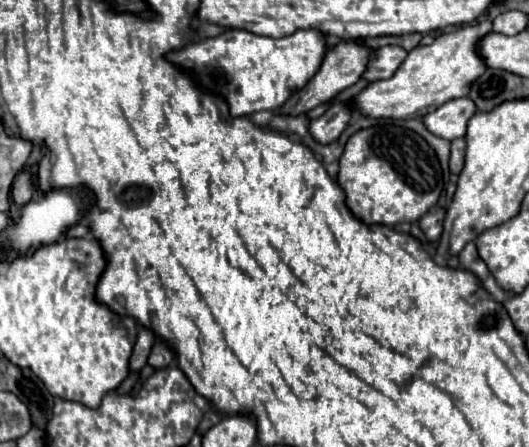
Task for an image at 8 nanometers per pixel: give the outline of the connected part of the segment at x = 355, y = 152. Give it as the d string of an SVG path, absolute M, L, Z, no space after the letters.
M377 124L355 132L339 158L337 182L345 192L345 204L365 224L401 224L419 220L437 204L443 190L441 166L435 150L417 132Z

